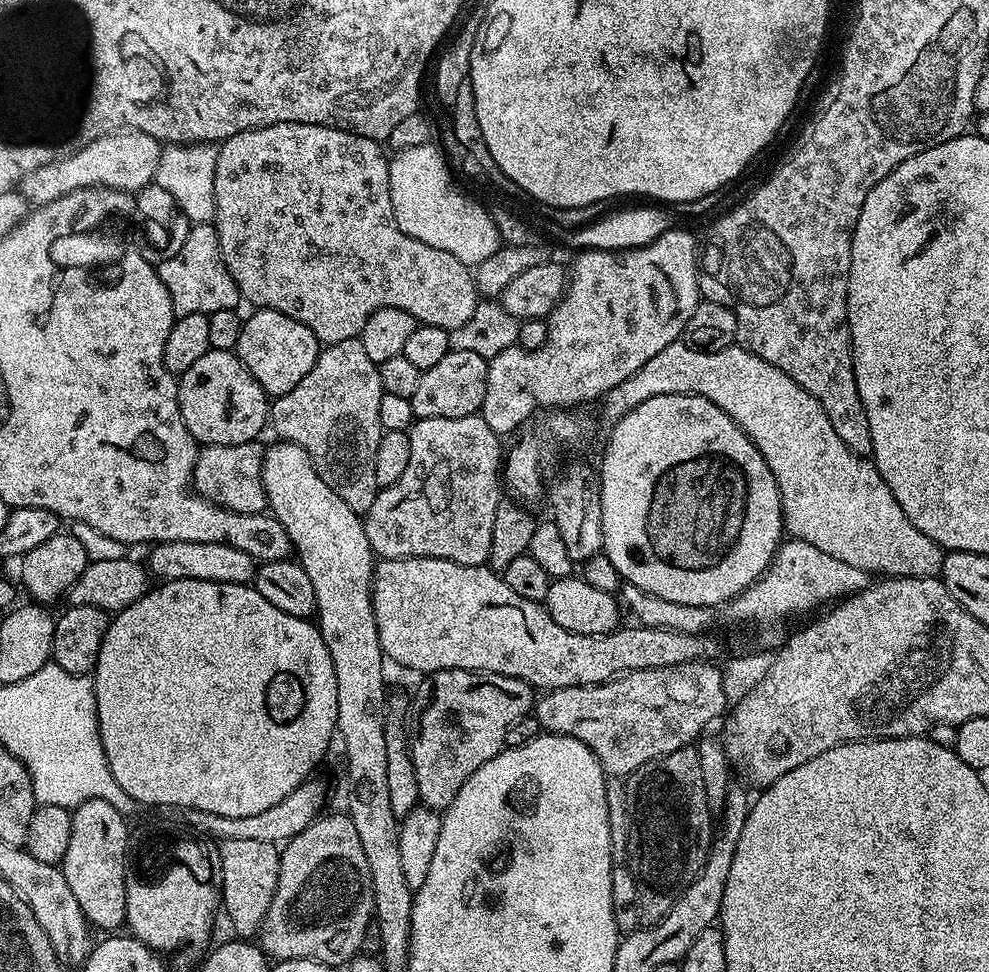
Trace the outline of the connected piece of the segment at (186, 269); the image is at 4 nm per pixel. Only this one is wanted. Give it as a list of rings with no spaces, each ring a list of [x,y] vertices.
[[[215,223],[192,224],[188,229],[186,242],[182,242],[182,250],[178,250],[178,254],[173,256],[163,257],[159,263],[158,271],[162,278],[162,286],[166,286],[170,294],[173,317],[241,307],[240,291],[234,278],[228,273],[220,253]]]

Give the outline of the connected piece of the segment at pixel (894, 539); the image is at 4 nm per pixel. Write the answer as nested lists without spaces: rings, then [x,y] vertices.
[[[683,342],[671,344],[666,346],[666,350],[658,350],[658,354],[654,354],[654,358],[650,358],[650,362],[646,362],[646,366],[634,370],[634,374],[630,374],[630,378],[626,378],[626,382],[618,382],[618,386],[614,386],[604,393],[602,397],[604,413],[600,416],[601,426],[604,427],[604,430],[611,430],[623,416],[630,414],[630,410],[642,406],[642,402],[646,402],[646,398],[658,398],[658,394],[701,396],[714,402],[714,406],[726,410],[726,414],[730,414],[730,418],[734,418],[736,425],[754,442],[754,446],[760,451],[762,458],[766,458],[770,472],[774,474],[774,480],[778,482],[782,514],[784,515],[784,530],[791,539],[810,542],[810,546],[818,546],[818,550],[822,550],[822,554],[830,554],[830,558],[838,558],[838,562],[846,562],[846,566],[854,566],[869,574],[880,572],[876,574],[883,574],[888,578],[903,578],[905,576],[930,578],[931,576],[939,577],[943,573],[945,549],[941,548],[938,542],[926,538],[926,534],[922,534],[922,530],[918,530],[918,526],[914,526],[914,522],[910,522],[910,518],[906,518],[906,510],[902,510],[902,506],[898,506],[898,498],[894,498],[894,494],[890,494],[890,486],[886,486],[882,474],[878,474],[875,463],[871,459],[854,454],[854,450],[850,450],[846,446],[846,442],[842,442],[842,438],[838,438],[834,426],[830,426],[830,418],[826,418],[826,410],[822,410],[820,401],[814,399],[806,390],[802,390],[802,386],[798,386],[798,382],[794,382],[794,378],[790,378],[785,372],[778,370],[778,366],[770,366],[770,362],[758,358],[754,353],[747,352],[739,346],[717,352],[703,352]]]

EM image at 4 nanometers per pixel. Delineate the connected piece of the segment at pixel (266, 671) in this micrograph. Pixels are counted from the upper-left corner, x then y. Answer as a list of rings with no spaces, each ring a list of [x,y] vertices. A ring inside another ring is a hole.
[[[166,580],[159,586],[149,587],[147,594],[138,598],[126,610],[115,613],[111,617],[106,634],[102,638],[102,650],[98,650],[98,662],[94,669],[94,679],[96,682],[96,705],[98,706],[98,726],[100,727],[100,737],[102,746],[106,750],[106,762],[110,766],[110,774],[114,774],[114,782],[126,790],[126,794],[137,805],[140,804],[165,804],[168,808],[180,808],[179,810],[206,810],[210,814],[222,814],[226,818],[246,818],[250,814],[259,814],[262,810],[267,810],[269,806],[278,806],[290,790],[294,790],[298,785],[304,783],[313,775],[312,772],[320,764],[320,759],[328,752],[328,747],[332,744],[332,736],[337,735],[336,723],[338,722],[338,678],[334,678],[334,662],[330,658],[330,650],[326,650],[326,642],[322,638],[319,627],[311,619],[294,617],[291,614],[283,613],[273,603],[258,592],[255,586],[246,584],[223,584],[222,582],[206,582],[205,580]]]

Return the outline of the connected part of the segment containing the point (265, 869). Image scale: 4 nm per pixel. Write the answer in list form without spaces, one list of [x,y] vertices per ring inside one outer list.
[[[230,838],[219,841],[218,851],[222,908],[228,911],[228,920],[237,937],[255,937],[260,923],[266,918],[266,910],[270,910],[270,898],[274,898],[278,886],[280,848],[270,842],[258,842],[255,838]]]

